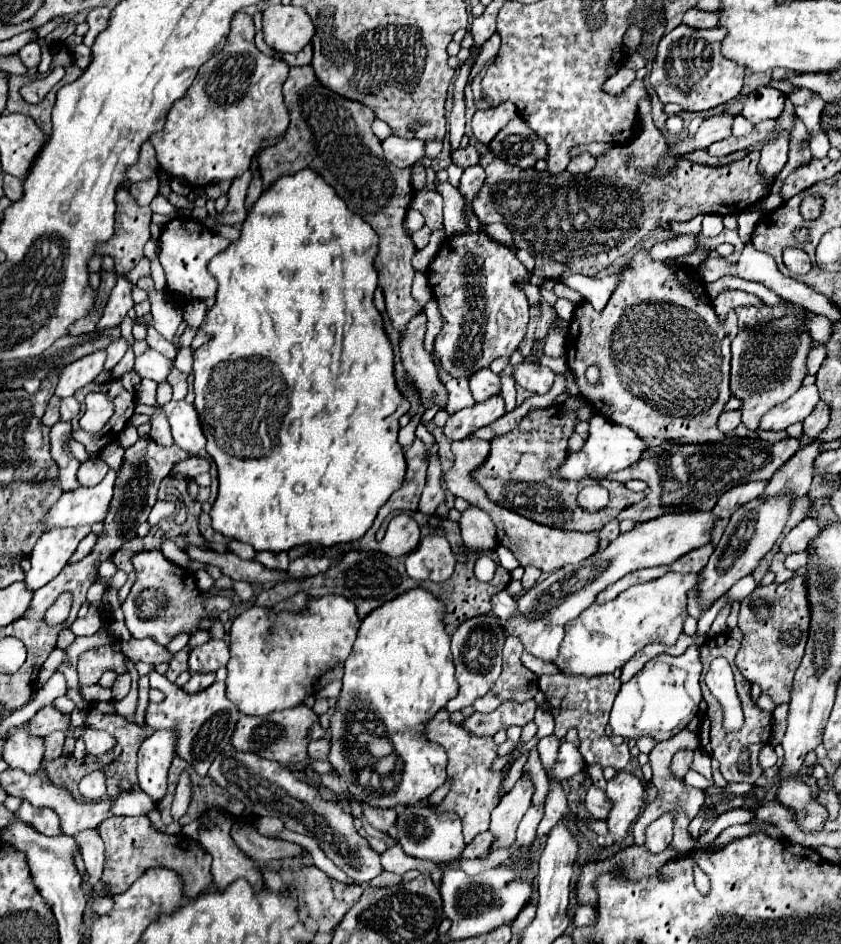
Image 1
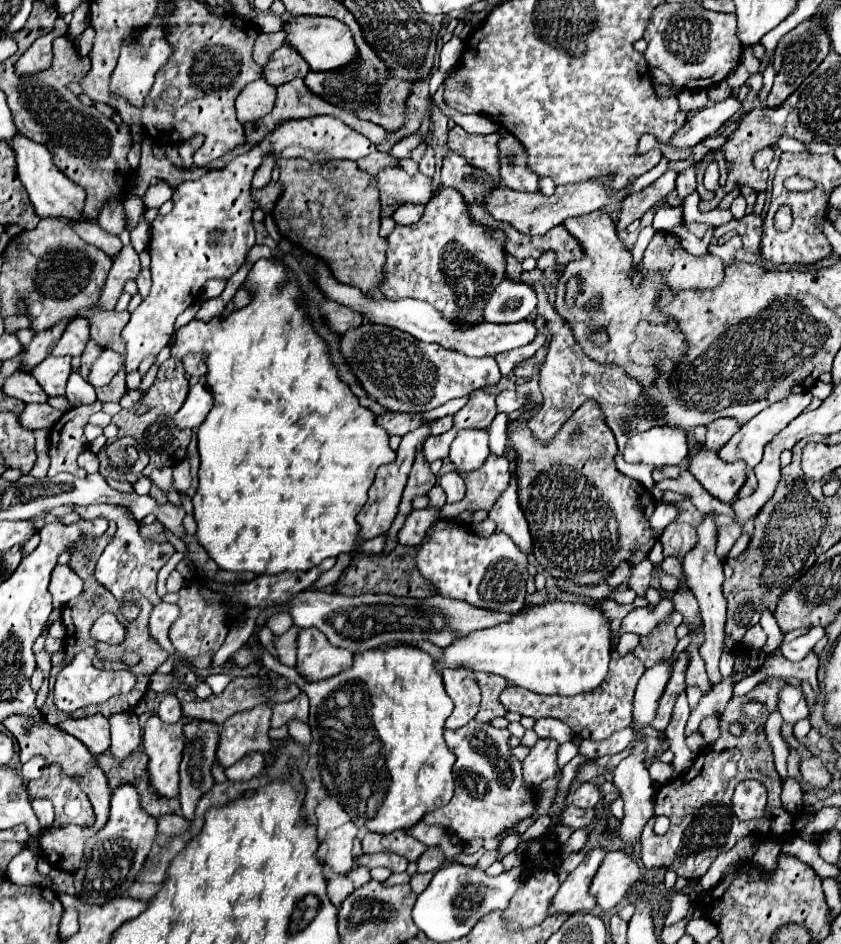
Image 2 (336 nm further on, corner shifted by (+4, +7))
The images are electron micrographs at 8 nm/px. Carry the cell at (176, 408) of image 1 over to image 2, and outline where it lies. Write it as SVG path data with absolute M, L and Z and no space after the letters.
M204 384L190 386L188 398L176 414L176 426L180 426L180 430L200 426L206 420L212 406L214 406L214 398L212 398L210 390Z

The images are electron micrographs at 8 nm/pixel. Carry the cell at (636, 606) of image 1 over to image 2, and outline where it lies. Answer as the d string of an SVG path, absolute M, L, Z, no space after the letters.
M548 600L540 606L532 606L516 614L512 620L502 622L492 628L470 632L468 636L454 638L450 646L444 648L442 658L434 660L438 672L444 668L468 668L474 672L486 672L506 678L510 684L526 688L536 694L558 694L558 696L576 696L600 686L608 674L610 662L610 626L608 618L590 604L580 602L560 602Z

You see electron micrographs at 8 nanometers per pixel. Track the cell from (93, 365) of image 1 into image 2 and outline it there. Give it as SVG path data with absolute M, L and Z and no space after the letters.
M48 356L44 362L40 362L30 374L36 378L36 382L42 386L42 390L48 396L64 396L66 380L72 372L68 356Z

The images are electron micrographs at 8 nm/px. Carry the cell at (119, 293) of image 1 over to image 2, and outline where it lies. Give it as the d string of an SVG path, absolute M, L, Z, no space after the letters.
M76 318L72 322L68 322L62 338L58 340L58 344L52 350L52 356L80 356L86 342L90 340L88 334L88 322L84 322L84 318Z

